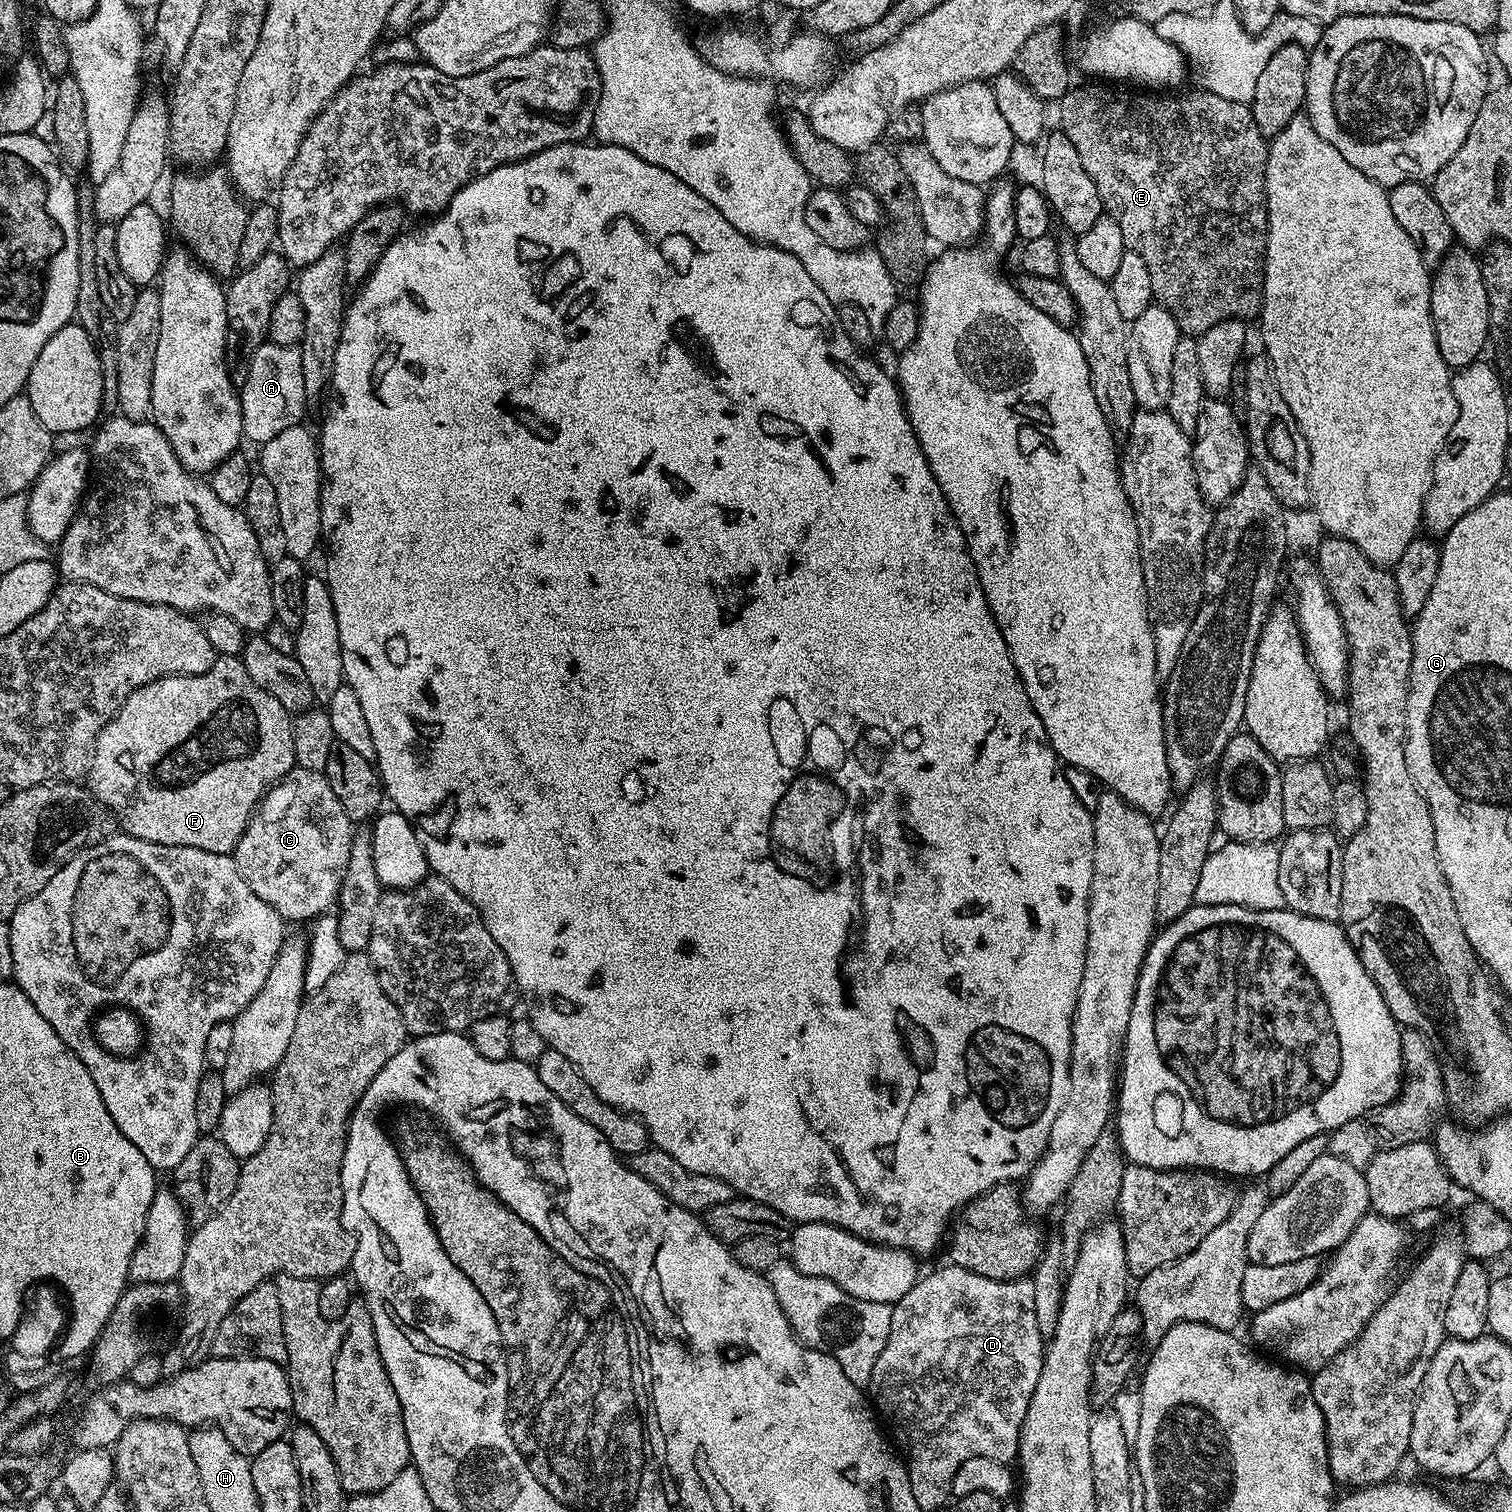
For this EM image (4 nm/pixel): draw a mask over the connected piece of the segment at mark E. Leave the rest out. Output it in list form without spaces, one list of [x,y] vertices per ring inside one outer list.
[[[1088,82],[1085,88],[1073,87],[1065,94],[1063,100],[1059,101],[1060,108],[1060,124],[1059,127],[1066,134],[1066,138],[1070,138],[1070,143],[1074,145],[1074,150],[1078,150],[1078,158],[1082,162],[1086,174],[1090,174],[1090,182],[1094,182],[1094,186],[1098,186],[1098,194],[1104,203],[1104,210],[1107,215],[1114,218],[1114,222],[1118,222],[1118,227],[1122,230],[1122,238],[1124,239],[1125,249],[1134,254],[1138,254],[1138,258],[1142,258],[1142,262],[1146,262],[1146,270],[1150,270],[1150,286],[1152,287],[1152,295],[1155,303],[1159,307],[1164,308],[1174,318],[1174,322],[1180,327],[1181,333],[1186,336],[1198,338],[1202,334],[1206,334],[1208,330],[1214,326],[1218,326],[1218,322],[1223,320],[1242,320],[1251,321],[1250,318],[1259,317],[1261,308],[1264,307],[1264,255],[1268,249],[1268,201],[1264,194],[1264,179],[1266,178],[1266,168],[1268,166],[1268,146],[1269,141],[1260,133],[1258,126],[1254,122],[1254,114],[1251,107],[1247,104],[1239,104],[1238,102],[1230,102],[1226,98],[1218,98],[1218,94],[1213,92],[1205,92],[1203,90],[1195,90],[1189,96],[1176,96],[1180,94],[1144,94],[1148,96],[1131,96],[1128,92],[1115,92],[1115,87],[1105,86],[1100,82]]]

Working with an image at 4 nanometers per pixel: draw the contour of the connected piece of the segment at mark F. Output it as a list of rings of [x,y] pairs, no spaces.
[[[222,656],[213,662],[206,674],[161,676],[159,680],[134,690],[134,694],[126,698],[116,717],[100,729],[86,773],[86,787],[98,798],[98,802],[104,804],[115,823],[116,820],[120,823],[119,831],[125,836],[162,846],[194,846],[194,850],[210,850],[210,854],[226,856],[235,853],[238,838],[242,838],[260,799],[268,793],[269,788],[279,784],[296,767],[292,721],[293,717],[282,706],[282,702],[278,702],[274,694],[266,694],[266,690],[262,690],[262,686],[258,686],[258,682],[254,682],[254,678],[246,674],[246,666],[240,656]]]

